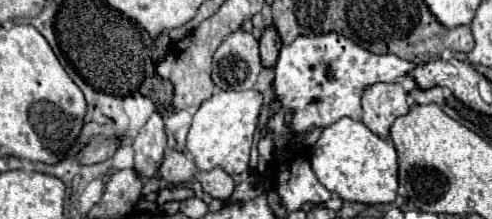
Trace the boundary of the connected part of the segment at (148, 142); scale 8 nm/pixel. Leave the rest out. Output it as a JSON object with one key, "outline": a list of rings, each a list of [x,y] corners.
{"outline":[[[157,112],[135,136],[133,150],[137,176],[141,178],[157,176],[157,166],[161,166],[161,158],[165,154],[165,126],[163,118]]]}

